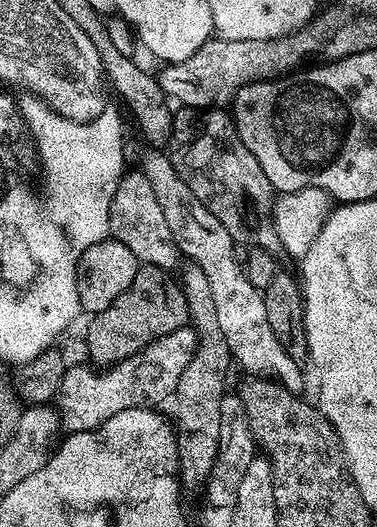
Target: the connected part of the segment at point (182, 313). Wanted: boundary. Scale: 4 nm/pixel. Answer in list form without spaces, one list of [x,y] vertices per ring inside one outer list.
[[[150,264],[138,267],[131,286],[107,306],[107,310],[96,313],[85,328],[85,348],[97,366],[118,364],[175,330],[189,324],[189,307],[182,285],[173,281],[168,271]]]

